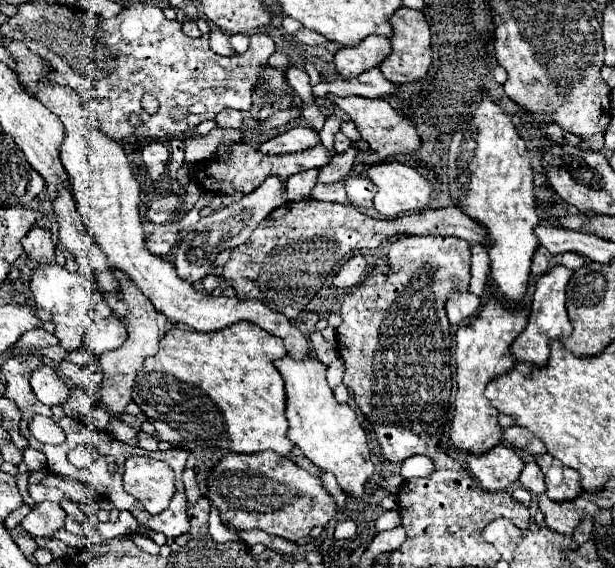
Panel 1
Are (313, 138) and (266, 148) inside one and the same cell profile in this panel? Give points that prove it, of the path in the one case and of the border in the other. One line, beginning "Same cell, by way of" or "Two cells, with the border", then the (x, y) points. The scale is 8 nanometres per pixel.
Same cell, by way of (276, 142)

